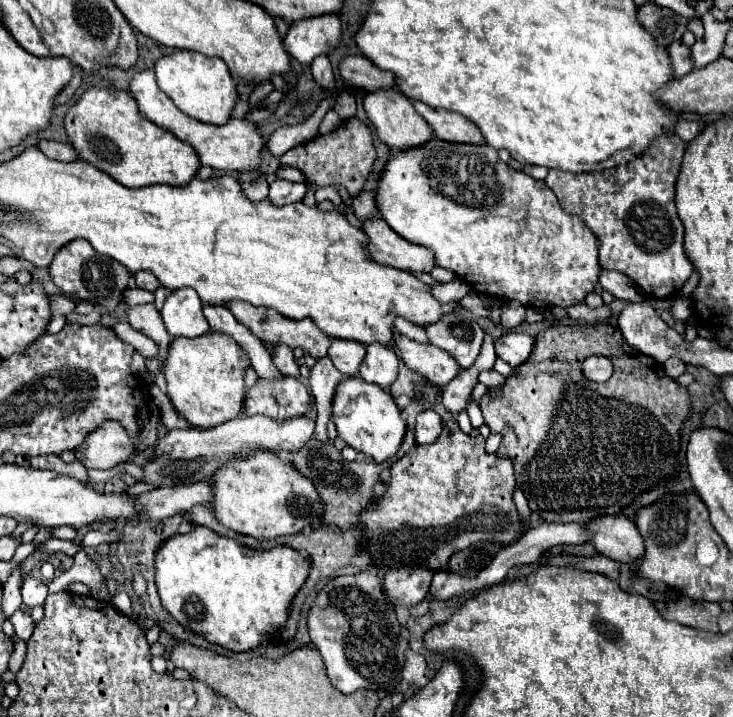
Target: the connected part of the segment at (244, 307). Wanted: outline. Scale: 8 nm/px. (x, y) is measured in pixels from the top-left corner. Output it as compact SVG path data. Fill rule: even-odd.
M229 302L227 308L233 312L233 316L243 324L247 326L261 342L265 344L287 344L289 348L303 348L305 352L309 352L313 358L321 358L321 356L327 356L327 348L331 344L331 338L325 336L315 324L313 320L309 318L303 318L303 320L293 320L293 318L287 318L287 316L281 316L279 312L271 310L271 308L257 308L257 306L251 306L247 302Z

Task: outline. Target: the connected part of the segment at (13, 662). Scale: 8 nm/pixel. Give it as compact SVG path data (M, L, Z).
M15 640L15 648L13 648L13 654L9 658L9 672L17 672L21 668L25 660L25 642L23 640Z

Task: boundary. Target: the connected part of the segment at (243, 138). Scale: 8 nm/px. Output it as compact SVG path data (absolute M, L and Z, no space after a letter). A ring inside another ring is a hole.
M141 70L133 76L133 80L129 82L129 94L137 100L139 112L147 120L155 122L157 126L175 134L179 140L193 146L195 152L199 154L199 160L201 160L203 166L211 166L211 168L217 168L217 170L251 170L251 168L259 166L259 152L263 150L263 140L261 140L255 124L251 124L247 120L231 118L229 124L223 124L223 126L213 124L211 126L211 124L201 124L199 120L185 116L171 102L171 98L157 88L155 74L151 70Z

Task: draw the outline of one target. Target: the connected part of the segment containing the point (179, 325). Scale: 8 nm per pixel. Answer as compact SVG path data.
M179 288L165 298L161 318L171 336L197 338L209 332L209 322L201 312L201 300L193 288Z

